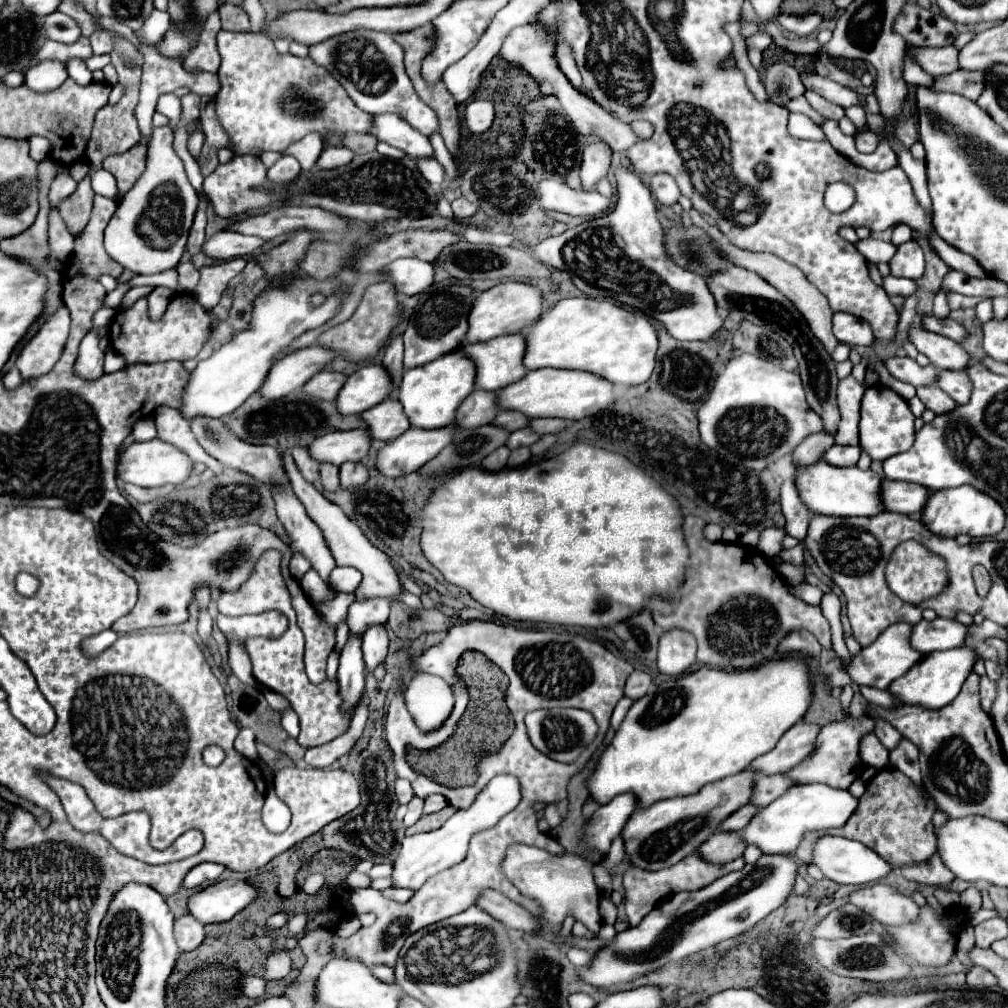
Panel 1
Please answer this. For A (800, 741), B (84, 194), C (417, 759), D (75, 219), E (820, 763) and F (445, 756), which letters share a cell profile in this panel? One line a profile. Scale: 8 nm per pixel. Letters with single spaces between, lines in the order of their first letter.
A
B D
C F
E

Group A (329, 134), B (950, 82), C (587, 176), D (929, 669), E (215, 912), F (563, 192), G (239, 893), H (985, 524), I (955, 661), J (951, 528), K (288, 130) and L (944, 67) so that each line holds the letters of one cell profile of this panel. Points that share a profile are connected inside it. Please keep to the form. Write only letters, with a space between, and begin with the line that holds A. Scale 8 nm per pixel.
A K
B
C
D I
E G
F
H J
L

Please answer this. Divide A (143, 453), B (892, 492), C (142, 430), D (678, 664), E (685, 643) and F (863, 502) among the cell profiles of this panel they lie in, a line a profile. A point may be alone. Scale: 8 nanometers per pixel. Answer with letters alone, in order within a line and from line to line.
A
B
C
D E
F

